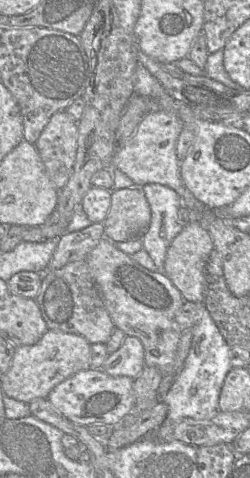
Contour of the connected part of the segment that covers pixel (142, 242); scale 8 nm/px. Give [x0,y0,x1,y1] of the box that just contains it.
[115,184,183,271]

